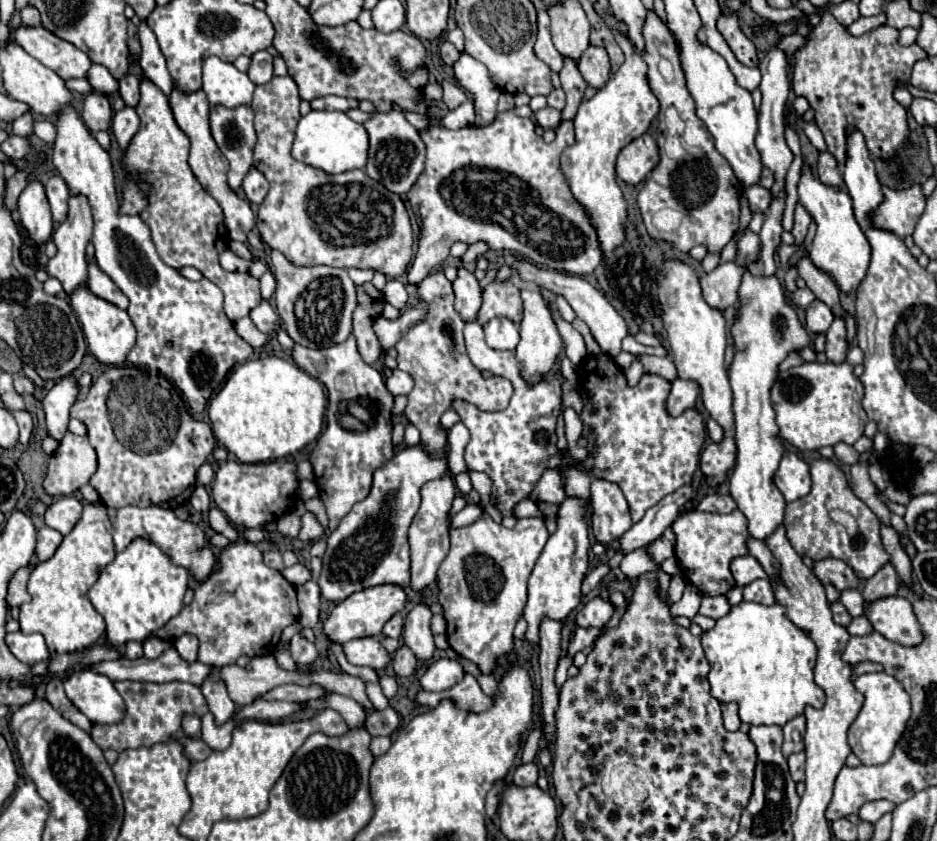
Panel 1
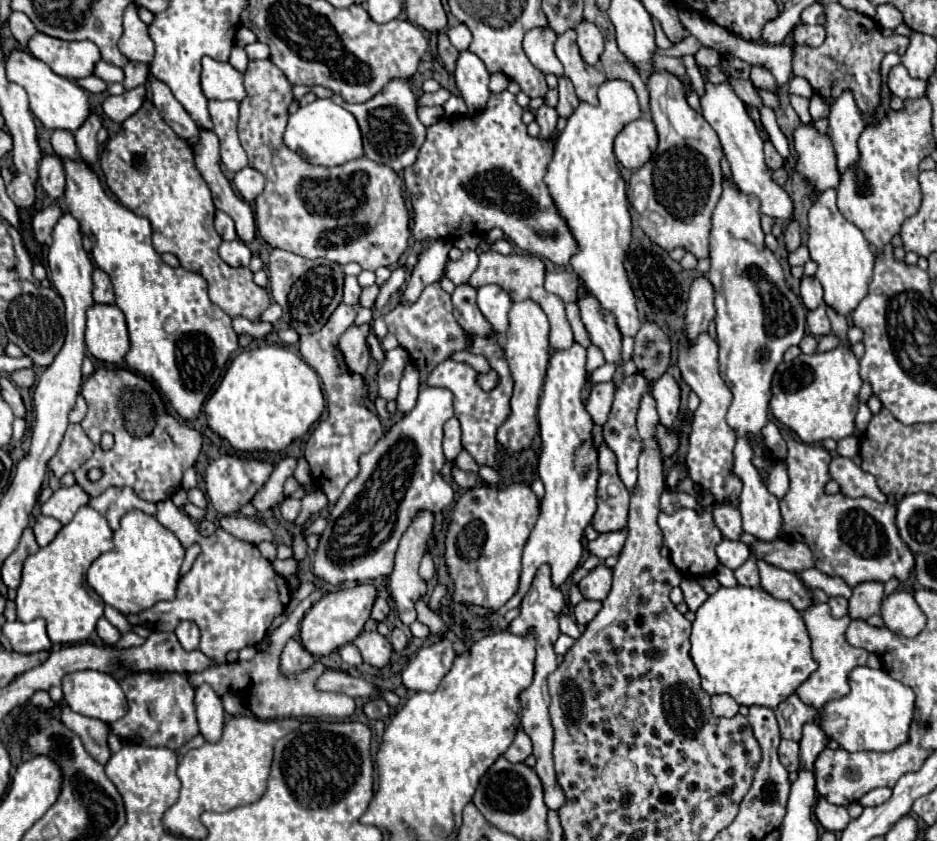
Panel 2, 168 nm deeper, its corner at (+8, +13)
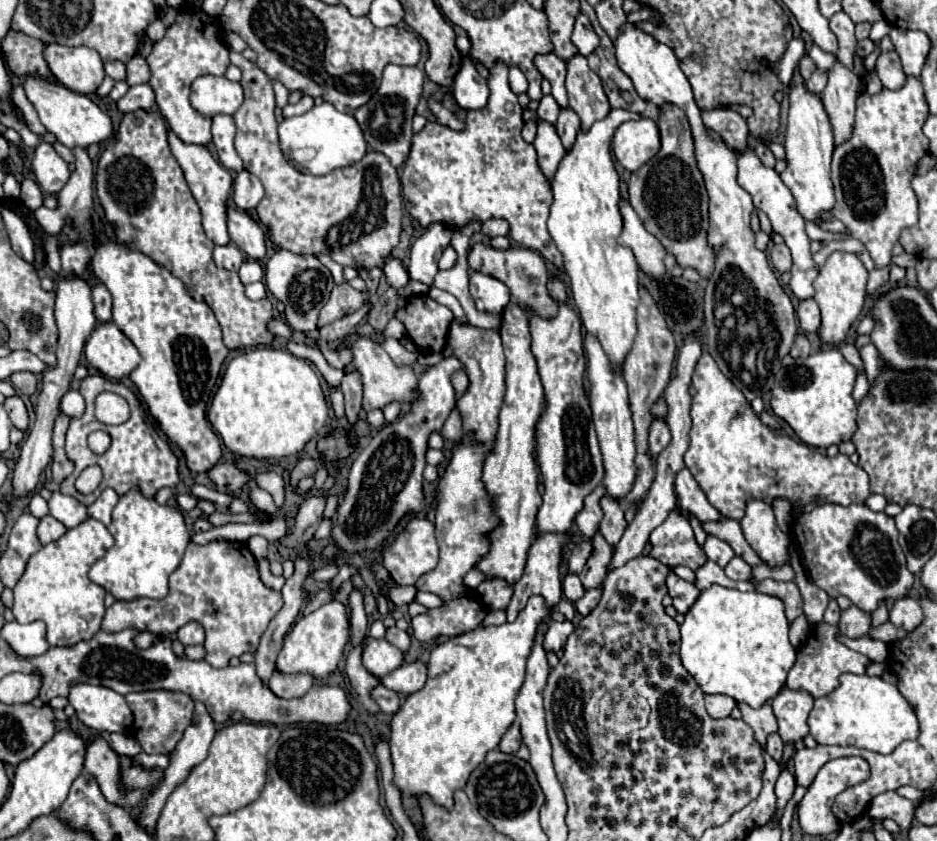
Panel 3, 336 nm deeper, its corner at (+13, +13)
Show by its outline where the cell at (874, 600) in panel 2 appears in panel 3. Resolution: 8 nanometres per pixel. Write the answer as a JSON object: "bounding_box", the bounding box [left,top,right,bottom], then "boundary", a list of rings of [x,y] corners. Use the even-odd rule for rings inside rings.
{"bounding_box":[839,605,871,637],"boundary":[[[851,605],[849,609],[841,611],[841,619],[839,619],[841,635],[863,637],[863,635],[867,635],[869,627],[871,627],[871,615],[867,611],[859,609],[857,605]]]}

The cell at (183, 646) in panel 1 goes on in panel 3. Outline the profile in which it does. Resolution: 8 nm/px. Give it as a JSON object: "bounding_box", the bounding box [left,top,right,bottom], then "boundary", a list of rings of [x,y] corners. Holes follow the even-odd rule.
{"bounding_box":[177,621,205,647],"boundary":[[[189,621],[187,625],[183,625],[179,631],[177,631],[177,639],[187,647],[187,645],[201,645],[203,639],[205,639],[205,633],[203,633],[203,627],[195,621]]]}

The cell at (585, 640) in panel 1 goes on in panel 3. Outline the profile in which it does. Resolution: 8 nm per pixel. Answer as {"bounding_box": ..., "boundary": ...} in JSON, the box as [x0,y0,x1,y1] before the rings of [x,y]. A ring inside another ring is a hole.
{"bounding_box":[575,589,601,617],"boundary":[[[589,589],[579,601],[575,601],[575,609],[585,617],[595,609],[599,599],[601,599],[601,589]]]}

